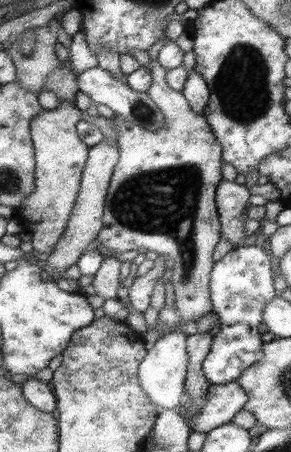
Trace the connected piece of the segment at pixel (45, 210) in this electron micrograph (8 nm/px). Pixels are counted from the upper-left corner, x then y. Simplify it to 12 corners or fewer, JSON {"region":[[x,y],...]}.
{"region":[[64,102],[30,120],[34,192],[16,209],[52,254],[89,155],[83,112]]}

